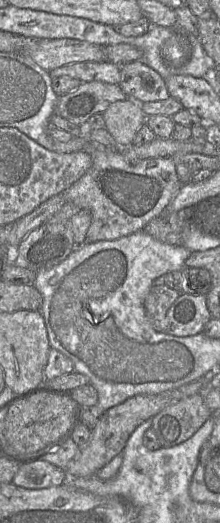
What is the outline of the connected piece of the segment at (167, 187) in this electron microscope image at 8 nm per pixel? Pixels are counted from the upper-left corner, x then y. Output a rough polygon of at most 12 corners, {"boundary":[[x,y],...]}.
{"boundary":[[87,141],[60,194],[87,243],[143,230],[182,185],[170,157],[129,161]]}

